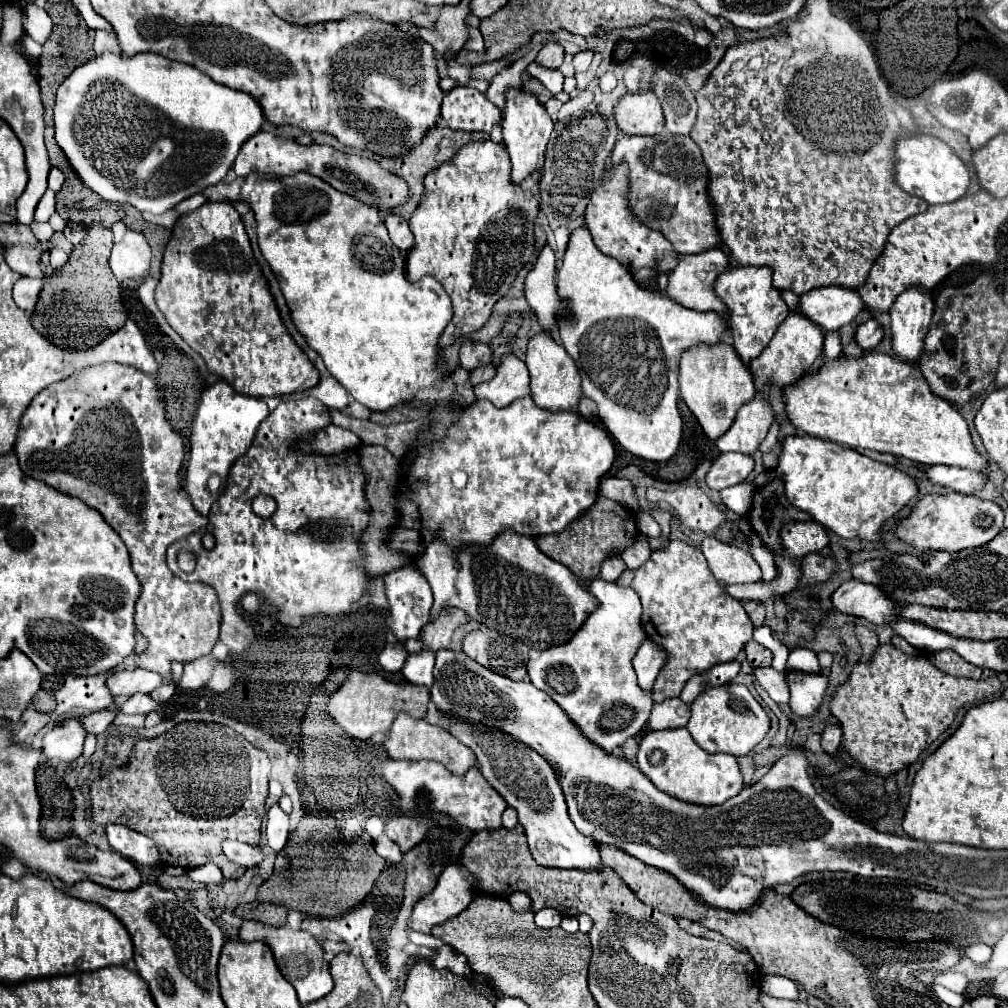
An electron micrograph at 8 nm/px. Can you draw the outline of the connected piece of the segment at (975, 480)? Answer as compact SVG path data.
M933 465L933 467L923 467L923 473L931 483L939 483L949 487L951 491L969 495L981 489L987 481L987 477L977 475L975 471L965 471L959 467L945 467L945 465Z

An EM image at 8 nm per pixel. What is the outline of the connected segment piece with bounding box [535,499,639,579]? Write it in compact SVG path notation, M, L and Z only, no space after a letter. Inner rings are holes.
M597 499L597 503L581 519L577 519L573 525L569 525L563 533L535 537L535 543L547 557L563 563L577 577L595 579L599 575L601 563L607 557L621 555L623 549L631 547L635 537L637 537L637 533L639 531L637 531L635 515L631 517L629 509L625 509L619 503L609 501L609 499Z

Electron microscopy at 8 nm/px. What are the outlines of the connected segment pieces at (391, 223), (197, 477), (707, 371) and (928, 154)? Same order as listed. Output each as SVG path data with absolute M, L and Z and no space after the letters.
M389 215L387 221L385 221L385 227L389 231L393 245L399 251L409 251L413 247L413 235L411 235L409 223L405 219L401 219L399 215Z
M217 381L215 385L207 387L201 395L199 409L195 413L193 425L191 425L191 453L187 463L187 477L185 477L185 491L197 509L197 513L207 515L211 505L215 503L215 495L207 489L207 481L211 475L219 475L227 479L227 473L231 469L231 463L235 463L237 457L241 457L259 427L259 423L269 415L267 405L261 399L241 395L229 387L225 381Z
M699 343L697 347L683 351L679 365L679 387L681 399L697 417L709 439L721 437L731 427L737 409L755 395L753 377L729 343Z
M919 133L917 137L899 139L895 157L897 157L895 179L901 185L901 189L905 189L907 193L925 199L929 205L953 203L965 197L971 183L971 173L945 141L923 133Z

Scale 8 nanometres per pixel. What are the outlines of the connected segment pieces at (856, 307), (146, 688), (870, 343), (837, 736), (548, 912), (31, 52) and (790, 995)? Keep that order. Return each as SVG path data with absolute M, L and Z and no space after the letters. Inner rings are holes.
M817 287L799 297L797 311L823 331L837 331L863 311L863 303L853 289Z
M135 669L135 671L117 671L111 673L105 681L105 685L109 687L109 691L117 697L117 695L125 695L131 697L135 693L151 693L153 689L161 687L165 683L165 679L157 673L151 673L145 669Z
M869 319L865 323L861 323L855 331L855 343L863 349L863 351L869 351L873 349L879 341L883 339L883 329L881 325L875 321L875 319Z
M827 725L821 733L821 745L829 755L837 755L841 743L841 727L837 725Z
M541 909L535 913L535 923L537 923L537 927L553 929L553 927L559 927L561 915L559 915L559 911L553 911L553 909Z
M23 33L23 35L21 35L19 43L21 43L21 47L25 49L25 53L27 53L31 59L37 59L37 57L41 55L41 45L39 45L37 41L33 41L27 33Z
M778 975L763 977L760 990L779 999L797 999L797 985L789 978Z

